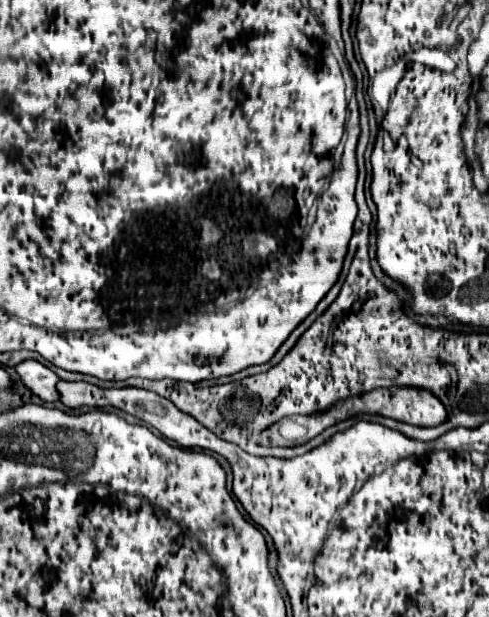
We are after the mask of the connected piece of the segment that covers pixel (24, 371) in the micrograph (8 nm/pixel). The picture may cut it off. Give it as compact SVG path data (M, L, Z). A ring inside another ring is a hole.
M23 361L17 367L21 383L35 395L39 395L43 401L59 401L57 383L61 381L49 367L45 367L39 361Z

